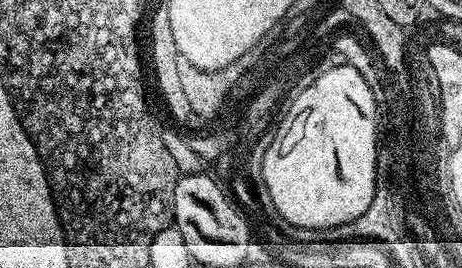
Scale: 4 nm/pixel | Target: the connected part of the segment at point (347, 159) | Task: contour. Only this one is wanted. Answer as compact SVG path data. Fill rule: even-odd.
M333 64L332 69L326 70L324 74L318 76L318 79L315 79L314 83L310 84L310 87L307 87L294 99L288 113L281 119L281 123L276 129L276 134L273 135L273 141L264 155L261 173L264 176L265 185L269 189L270 199L274 201L274 206L277 207L278 215L282 215L282 219L286 219L286 223L290 223L294 227L302 227L303 229L333 229L358 219L370 207L371 201L374 199L377 146L377 110L374 95L371 93L367 79L363 78L354 67L348 64Z

